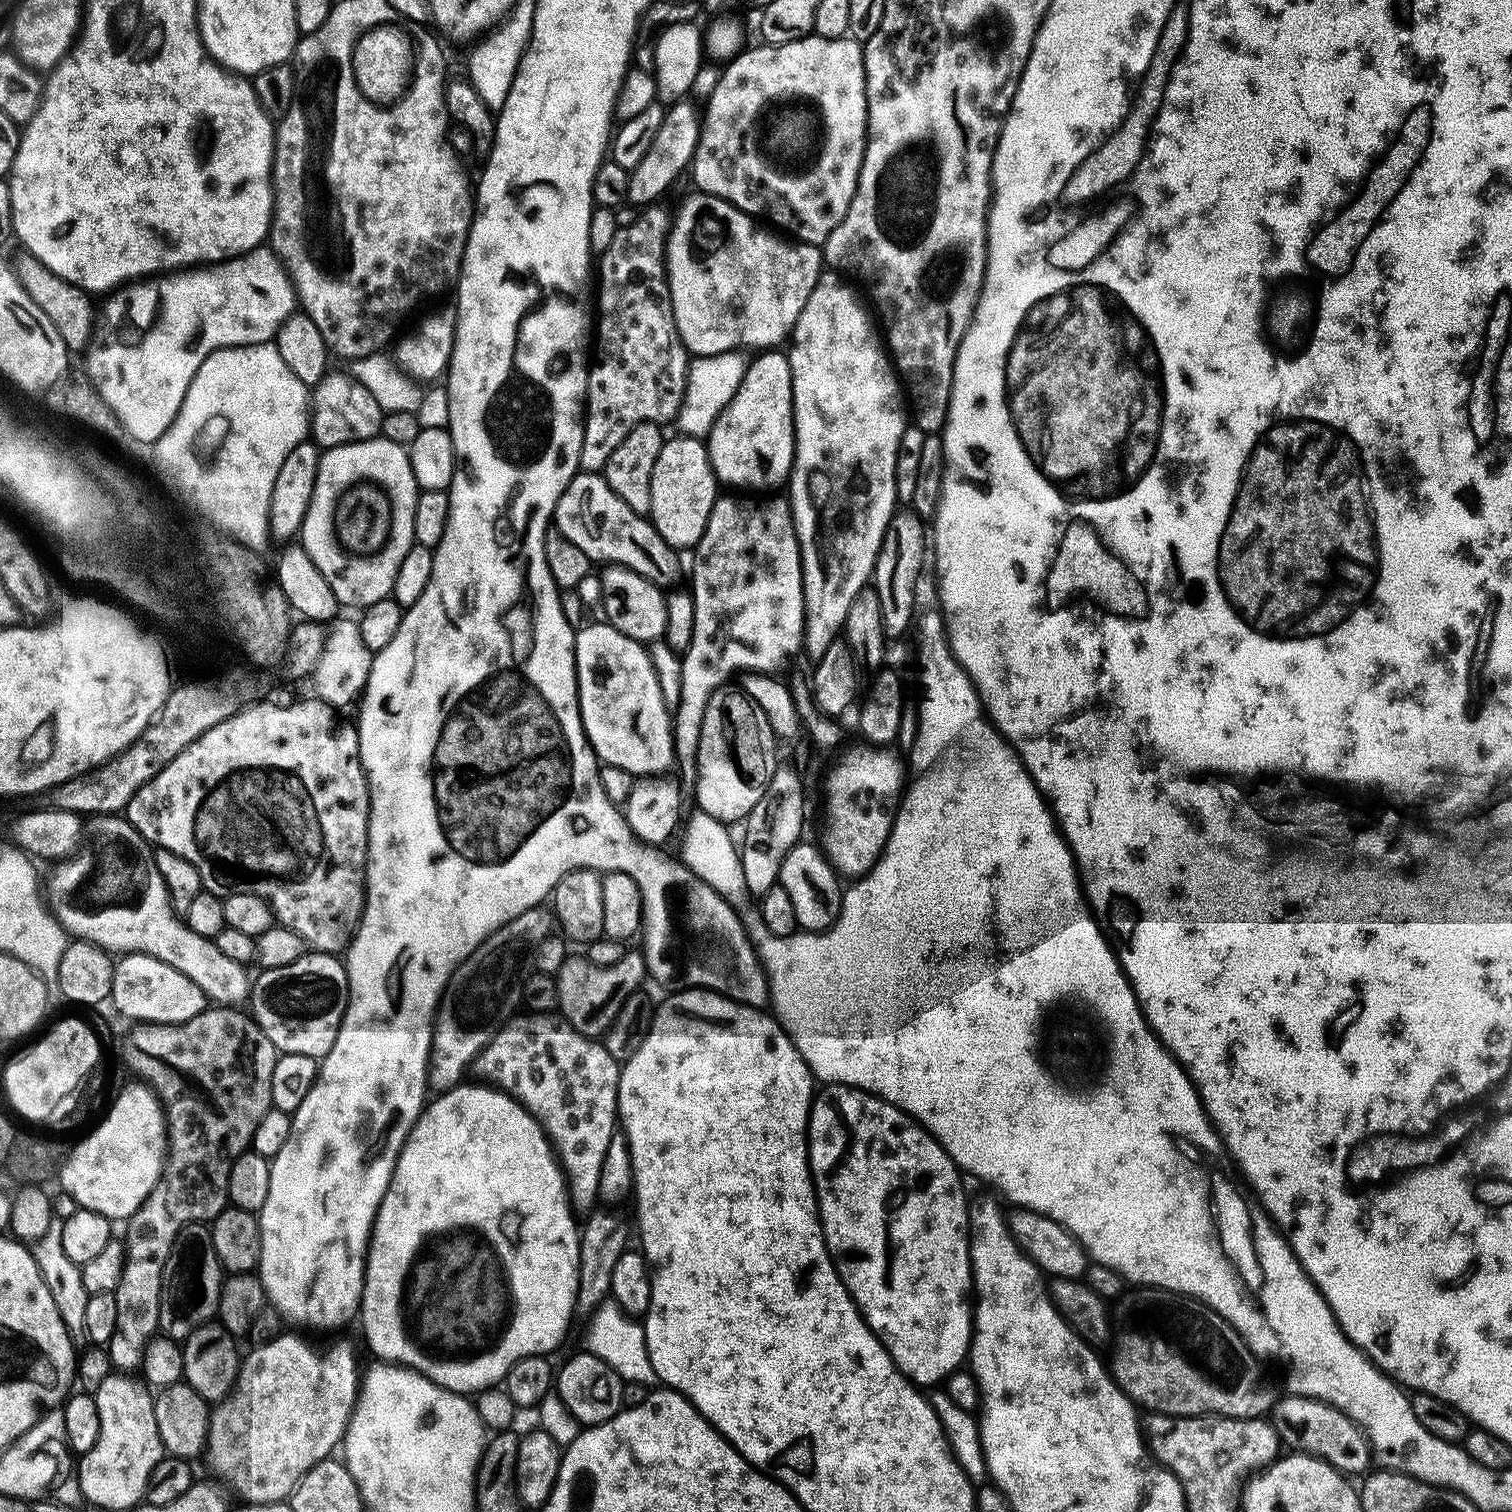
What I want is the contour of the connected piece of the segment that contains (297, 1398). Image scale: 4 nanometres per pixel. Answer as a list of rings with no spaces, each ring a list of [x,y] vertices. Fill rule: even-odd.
[[[281,1334],[275,1336],[273,1340],[265,1340],[255,1345],[257,1348],[253,1350],[249,1356],[243,1357],[240,1372],[236,1375],[236,1384],[232,1387],[232,1391],[219,1401],[211,1409],[210,1419],[208,1422],[208,1442],[206,1445],[206,1456],[212,1459],[212,1464],[230,1480],[237,1492],[249,1504],[279,1504],[287,1501],[291,1497],[292,1491],[296,1489],[296,1485],[304,1479],[304,1475],[310,1471],[316,1464],[322,1463],[323,1460],[329,1459],[333,1455],[332,1452],[337,1451],[338,1445],[343,1441],[345,1432],[348,1431],[348,1422],[352,1418],[352,1410],[356,1407],[356,1398],[360,1391],[362,1383],[362,1368],[356,1365],[356,1352],[352,1349],[352,1344],[348,1340],[340,1340],[337,1344],[329,1346],[325,1352],[316,1353],[306,1341],[300,1336],[287,1336]]]

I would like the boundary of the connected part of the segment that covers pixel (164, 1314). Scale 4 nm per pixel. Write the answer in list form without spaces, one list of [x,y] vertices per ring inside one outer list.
[[[207,1223],[188,1224],[178,1234],[174,1246],[170,1250],[170,1258],[166,1258],[166,1266],[162,1274],[162,1294],[160,1295],[159,1331],[168,1339],[177,1342],[187,1340],[194,1330],[209,1323],[220,1311],[220,1291],[226,1279],[226,1270],[220,1265],[218,1254],[214,1250],[212,1234]]]

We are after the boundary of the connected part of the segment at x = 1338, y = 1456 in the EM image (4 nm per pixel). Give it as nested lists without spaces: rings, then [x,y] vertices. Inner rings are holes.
[[[1288,1394],[1277,1399],[1271,1413],[1271,1423],[1276,1425],[1276,1432],[1285,1445],[1300,1444],[1301,1453],[1315,1456],[1332,1465],[1337,1472],[1360,1472],[1370,1464],[1370,1445],[1364,1429],[1356,1424],[1345,1412],[1339,1412],[1322,1400],[1310,1396]]]

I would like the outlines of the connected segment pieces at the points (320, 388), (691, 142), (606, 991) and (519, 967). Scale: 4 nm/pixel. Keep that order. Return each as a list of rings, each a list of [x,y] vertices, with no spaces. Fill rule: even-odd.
[[[329,371],[314,386],[314,391],[310,396],[310,436],[313,441],[321,449],[337,448],[343,444],[357,444],[363,440],[375,440],[381,435],[380,427],[386,420],[385,412],[378,406],[378,402],[374,402],[374,394],[370,394],[370,390],[366,390],[366,386],[362,386],[349,375]]]
[[[681,98],[665,111],[662,118],[662,126],[658,126],[658,134],[654,134],[654,142],[650,142],[650,150],[638,166],[631,169],[630,186],[628,187],[628,200],[631,203],[648,206],[656,200],[680,175],[685,175],[686,169],[692,163],[692,155],[700,141],[702,129],[701,117],[696,108],[691,104],[691,99]]]
[[[625,951],[624,957],[614,962],[614,966],[594,966],[583,955],[569,955],[554,976],[560,999],[559,1011],[563,1019],[583,1036],[603,1037],[618,1018],[622,1006],[641,987],[644,964],[646,965],[646,956],[643,951]]]
[[[537,906],[506,922],[490,933],[452,973],[447,991],[440,998],[432,1029],[428,1083],[433,1093],[446,1092],[461,1083],[465,1079],[464,1071],[470,1068],[480,1051],[487,1047],[504,1027],[505,1017],[492,1016],[492,1012],[499,1010],[500,999],[508,1000],[512,996],[511,990],[508,989],[512,980],[508,976],[516,976],[524,971],[527,973],[533,967],[536,949],[553,935],[554,916],[546,909],[547,907]],[[500,976],[504,977],[500,980]],[[499,980],[504,989],[495,988]]]

